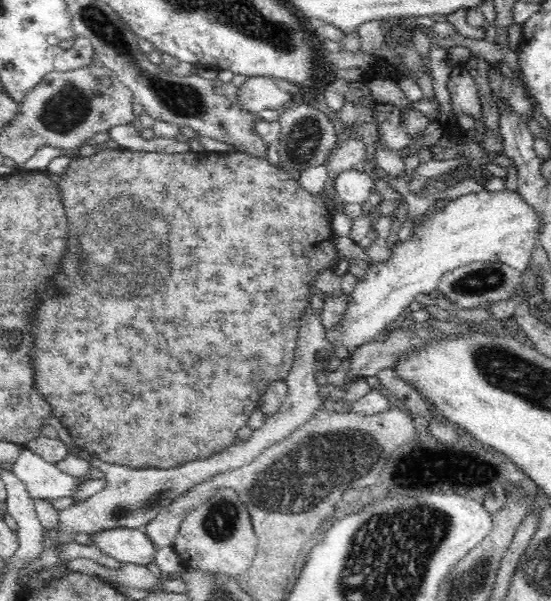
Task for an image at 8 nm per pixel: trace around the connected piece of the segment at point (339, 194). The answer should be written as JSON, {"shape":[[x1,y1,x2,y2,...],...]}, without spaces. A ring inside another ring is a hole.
{"shape":[[354,168,340,172,335,178,335,198,341,204,362,204,377,191,375,181]]}

